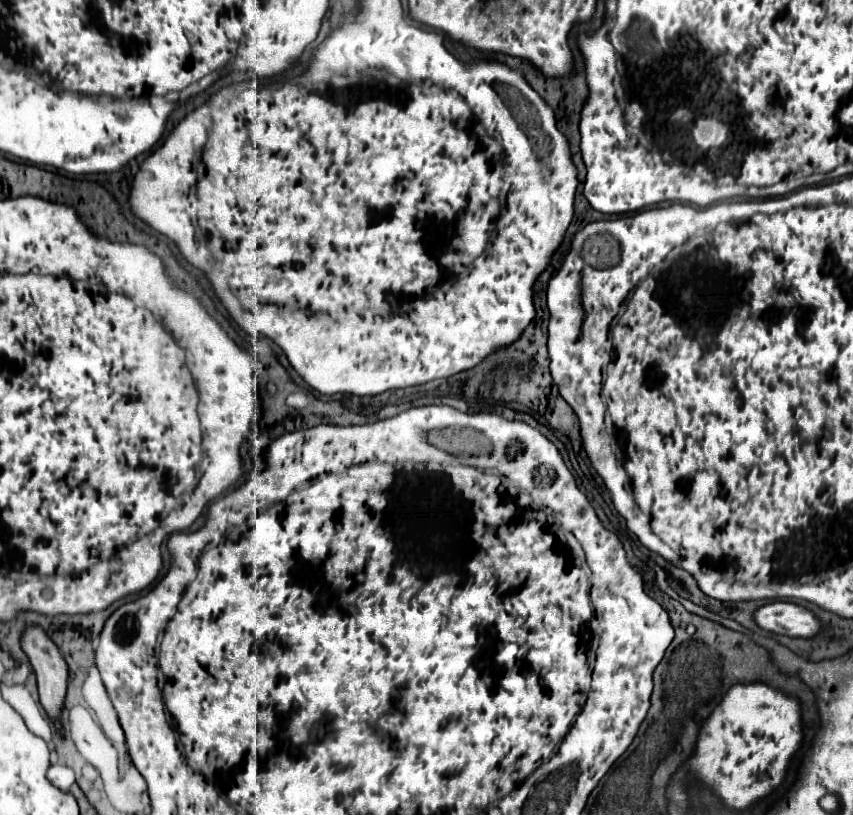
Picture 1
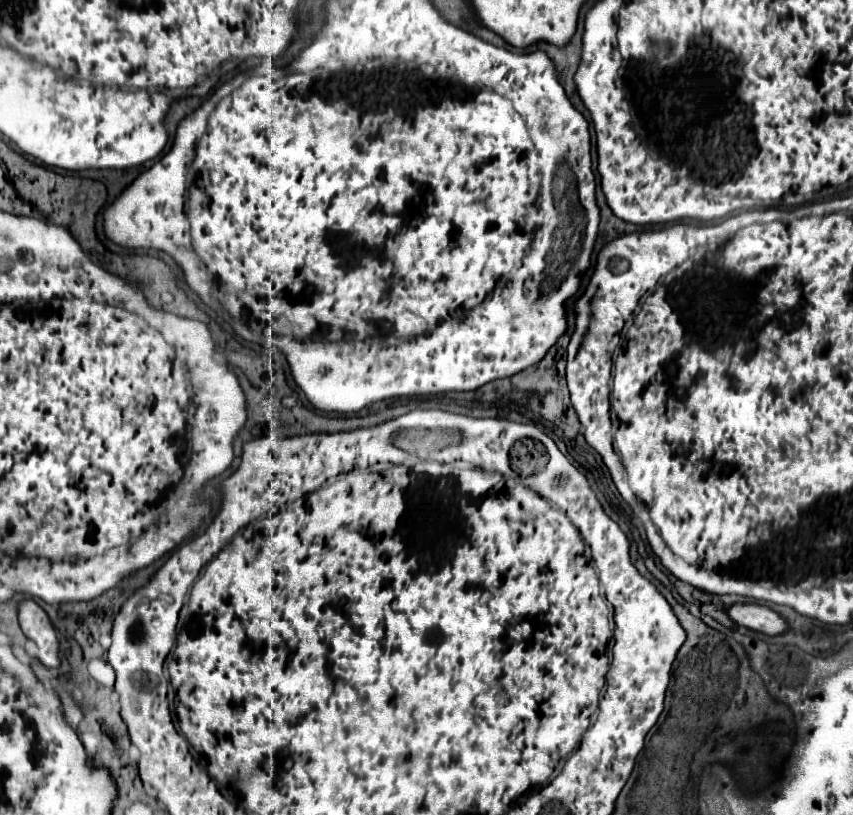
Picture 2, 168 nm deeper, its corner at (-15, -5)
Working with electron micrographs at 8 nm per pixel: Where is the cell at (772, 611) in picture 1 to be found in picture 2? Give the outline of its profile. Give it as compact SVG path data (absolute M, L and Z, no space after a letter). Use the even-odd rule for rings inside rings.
M735 604L727 610L727 614L737 624L763 632L767 636L781 636L791 628L789 622L781 614L761 604Z

